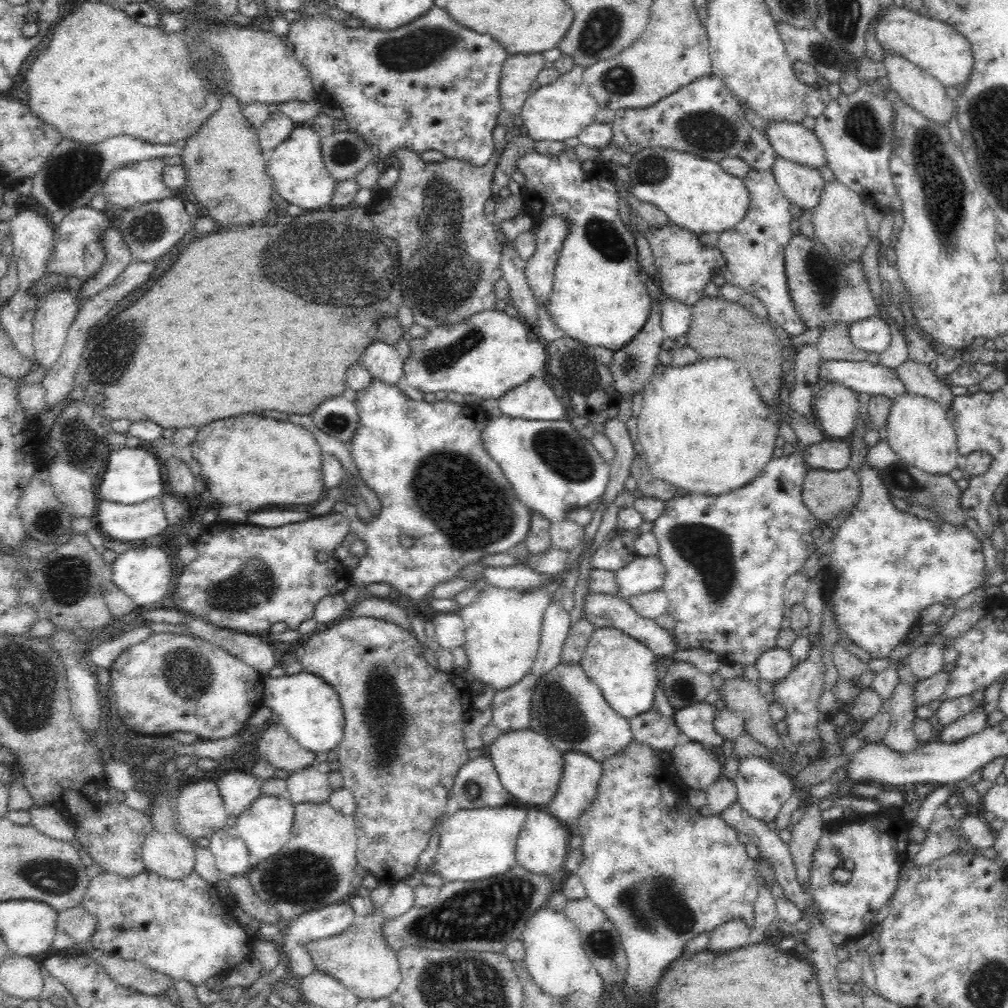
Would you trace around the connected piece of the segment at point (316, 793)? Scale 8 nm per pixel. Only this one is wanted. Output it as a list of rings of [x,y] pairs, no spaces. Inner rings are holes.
[[[313,765],[291,772],[286,780],[287,795],[295,805],[324,802],[333,791],[328,774],[320,772]]]

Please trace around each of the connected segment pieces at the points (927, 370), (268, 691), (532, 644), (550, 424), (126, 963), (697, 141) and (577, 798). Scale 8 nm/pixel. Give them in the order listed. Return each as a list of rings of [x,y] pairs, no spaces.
[[[907,360],[897,368],[899,379],[910,394],[925,395],[941,404],[945,409],[952,402],[950,386],[940,381],[932,366]]]
[[[302,670],[293,675],[263,677],[263,706],[272,709],[274,720],[284,725],[295,742],[314,753],[332,753],[344,734],[344,711],[338,693],[324,679]]]
[[[555,580],[526,590],[506,590],[488,584],[474,602],[456,610],[465,626],[466,667],[476,680],[491,684],[498,691],[520,682],[529,673],[537,657],[543,616],[550,602],[548,586]]]
[[[500,414],[491,416],[480,434],[480,440],[490,457],[498,463],[501,472],[510,481],[517,498],[531,511],[552,521],[562,521],[570,510],[587,507],[605,493],[611,468],[603,463],[600,454],[588,439],[584,439],[566,420],[526,420]]]
[[[92,950],[94,959],[118,985],[132,992],[147,996],[165,996],[169,989],[175,989],[174,981],[160,972],[147,968],[136,960],[121,960],[114,954],[105,954],[102,950]]]
[[[715,74],[700,76],[680,90],[644,108],[620,108],[612,122],[613,146],[636,154],[648,147],[662,147],[719,163],[727,156],[738,157],[751,169],[770,171],[777,154],[768,139],[749,124],[740,101]]]
[[[562,752],[562,776],[556,794],[544,808],[568,828],[588,808],[602,774],[601,762],[585,752]]]

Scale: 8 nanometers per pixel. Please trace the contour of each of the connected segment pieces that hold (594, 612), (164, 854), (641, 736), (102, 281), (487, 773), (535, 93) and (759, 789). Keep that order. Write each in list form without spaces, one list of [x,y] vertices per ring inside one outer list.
[[[587,592],[584,598],[584,618],[594,625],[594,628],[614,628],[626,635],[644,643],[655,656],[662,656],[669,660],[669,655],[676,650],[678,644],[671,632],[660,627],[654,619],[646,619],[638,615],[622,598],[616,598],[612,594]]]
[[[151,829],[141,846],[141,860],[149,871],[166,878],[184,878],[194,868],[191,839],[176,831]]]
[[[654,710],[629,718],[633,738],[659,752],[670,752],[678,743],[680,731],[673,717]]]
[[[104,228],[100,235],[102,235],[100,239],[104,245],[102,248],[104,249],[103,266],[92,278],[82,280],[82,285],[76,292],[78,306],[109,287],[118,278],[118,275],[133,262],[132,253],[130,253],[128,245],[124,243],[122,235],[118,233],[118,229]]]
[[[483,755],[459,767],[451,791],[460,809],[494,808],[512,800],[508,791],[502,787],[490,757]]]
[[[574,65],[568,72],[559,74],[554,82],[536,86],[533,88],[528,98],[521,108],[522,122],[524,123],[524,133],[530,135],[534,140],[559,140],[577,136],[578,132],[589,126],[593,122],[598,104],[590,94],[584,84],[584,67]]]
[[[760,756],[746,757],[740,760],[735,778],[737,801],[745,811],[760,821],[770,822],[776,819],[776,815],[782,805],[794,792],[794,778],[781,768],[782,764],[776,764],[771,759]]]

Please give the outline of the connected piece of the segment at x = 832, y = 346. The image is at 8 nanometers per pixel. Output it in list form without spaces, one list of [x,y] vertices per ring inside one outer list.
[[[833,325],[822,329],[816,346],[824,360],[852,362],[867,360],[867,352],[852,344],[846,326]]]

